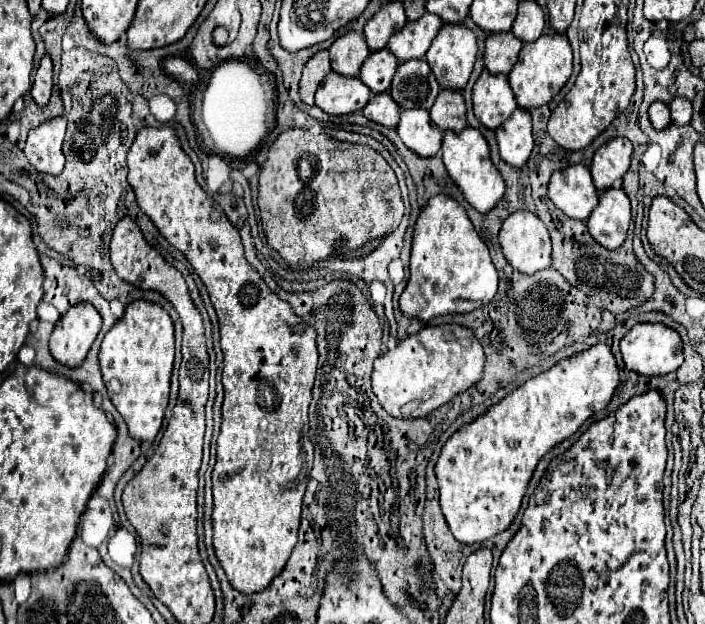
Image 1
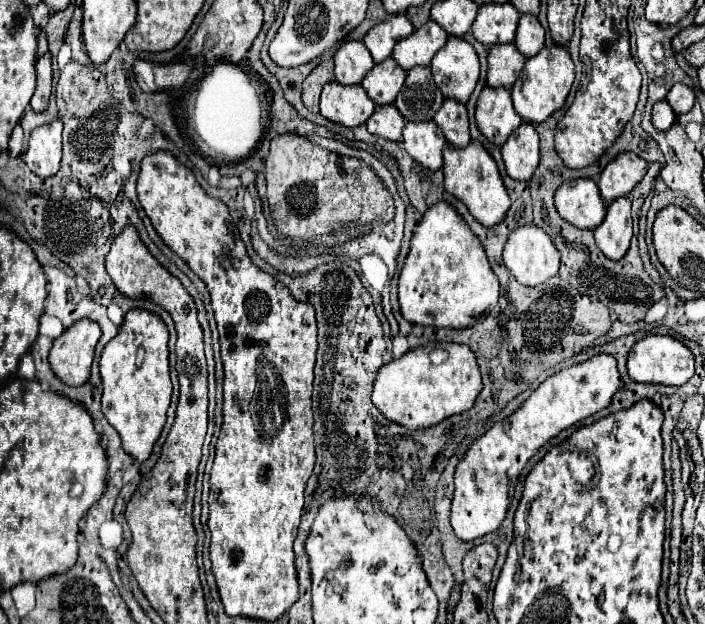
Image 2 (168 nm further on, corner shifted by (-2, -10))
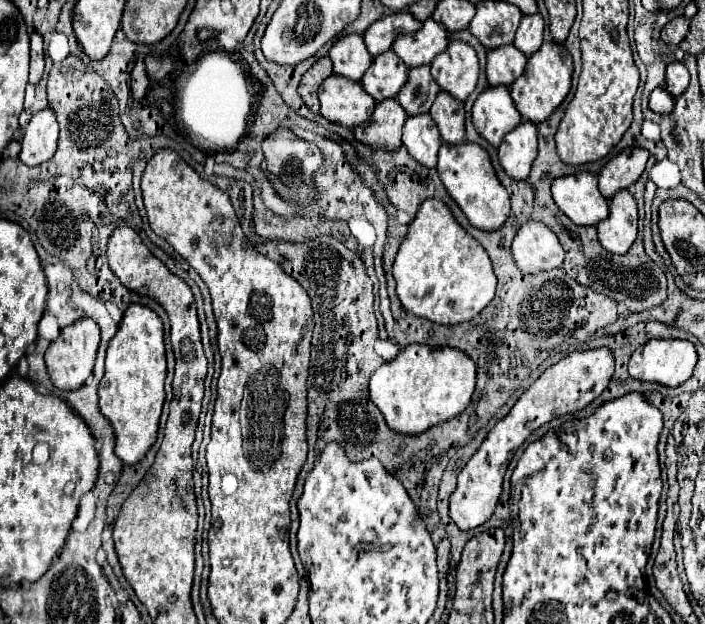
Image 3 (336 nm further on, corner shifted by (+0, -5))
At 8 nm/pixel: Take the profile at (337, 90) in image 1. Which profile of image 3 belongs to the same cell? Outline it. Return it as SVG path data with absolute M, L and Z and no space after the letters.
M330 75L318 87L320 113L338 125L356 127L358 123L370 119L376 101L362 89L358 81Z

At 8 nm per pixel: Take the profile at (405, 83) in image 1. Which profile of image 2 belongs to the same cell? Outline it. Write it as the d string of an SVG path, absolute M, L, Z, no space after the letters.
M416 66L408 70L404 88L396 96L396 108L406 120L422 122L432 120L438 108L442 106L442 92L434 84L434 78L430 74L430 68Z

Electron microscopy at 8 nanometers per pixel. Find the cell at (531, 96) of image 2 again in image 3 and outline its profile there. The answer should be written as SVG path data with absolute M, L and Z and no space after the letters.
M546 41L534 55L528 57L526 71L520 79L516 79L510 87L510 95L514 99L516 109L526 121L542 123L542 119L548 119L552 111L566 99L572 83L572 57L566 51L562 43Z

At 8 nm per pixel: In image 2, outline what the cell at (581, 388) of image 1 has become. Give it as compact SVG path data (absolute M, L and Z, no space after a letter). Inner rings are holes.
M596 354L582 364L574 364L546 378L512 416L496 422L486 434L476 438L454 474L456 490L452 500L452 528L456 536L470 542L500 528L512 500L514 484L530 456L564 428L604 410L618 386L620 372L616 358L610 354ZM502 478L508 478L508 490L504 490Z

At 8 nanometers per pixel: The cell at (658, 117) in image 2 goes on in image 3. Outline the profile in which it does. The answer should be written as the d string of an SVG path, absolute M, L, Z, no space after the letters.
M660 87L654 89L652 95L650 95L650 109L652 109L654 113L660 113L660 115L670 113L670 111L674 109L674 99L672 99L672 95L670 95L668 91L660 89Z

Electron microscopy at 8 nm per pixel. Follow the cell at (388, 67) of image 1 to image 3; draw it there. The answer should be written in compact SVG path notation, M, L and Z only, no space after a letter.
M386 51L374 57L370 69L364 73L360 83L364 91L368 91L368 95L372 95L380 103L388 97L396 97L406 79L408 67L402 63L402 59L398 59L398 55L394 55L394 51Z

